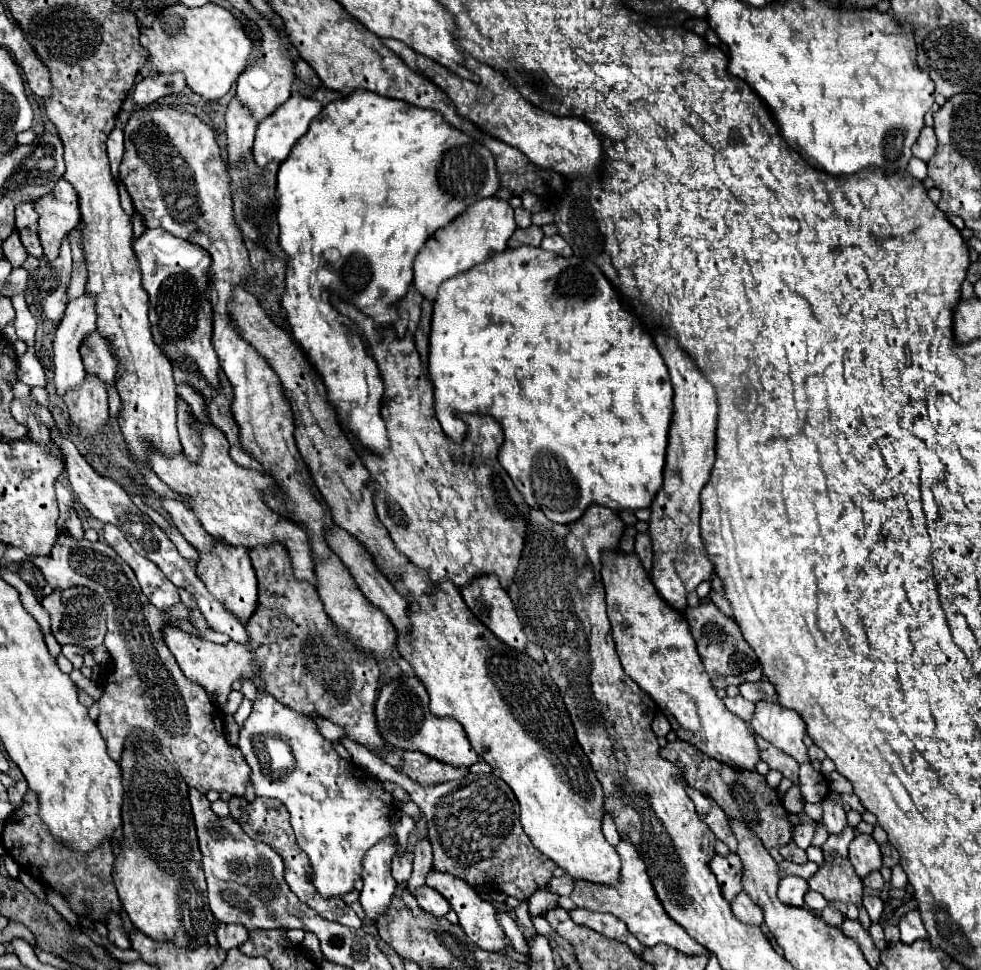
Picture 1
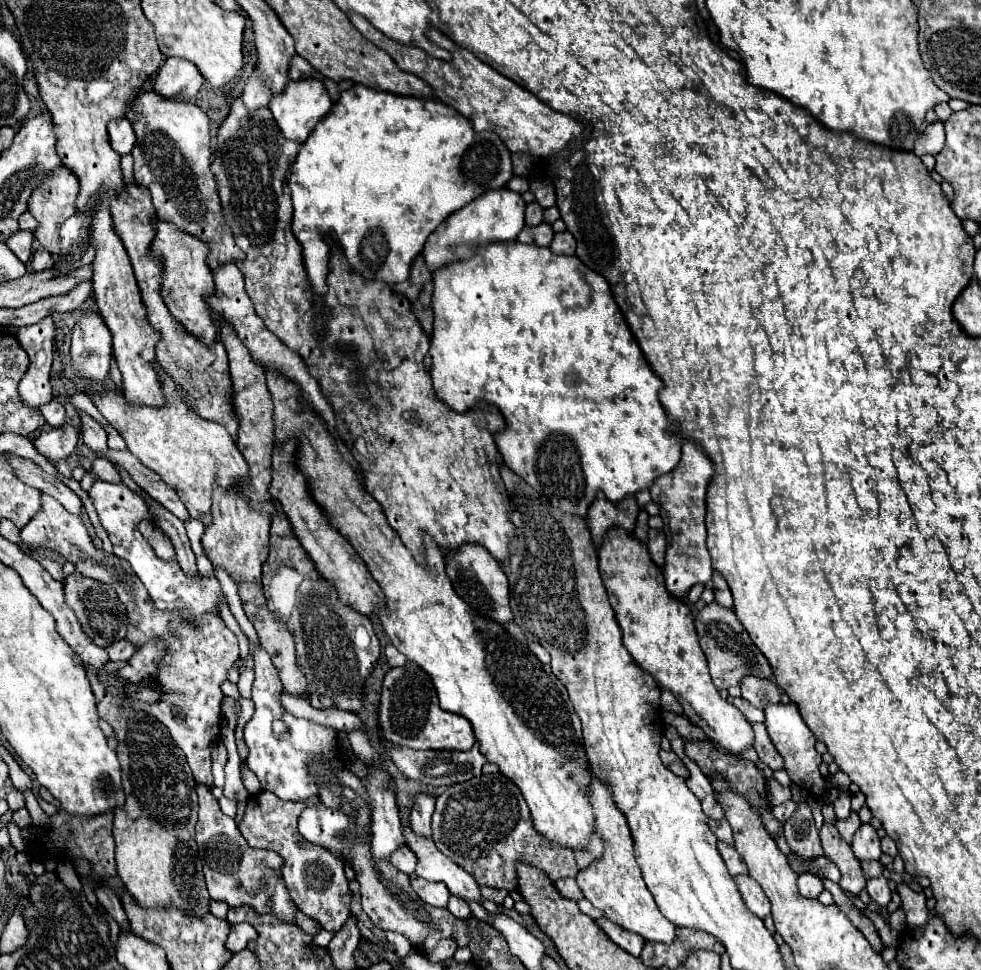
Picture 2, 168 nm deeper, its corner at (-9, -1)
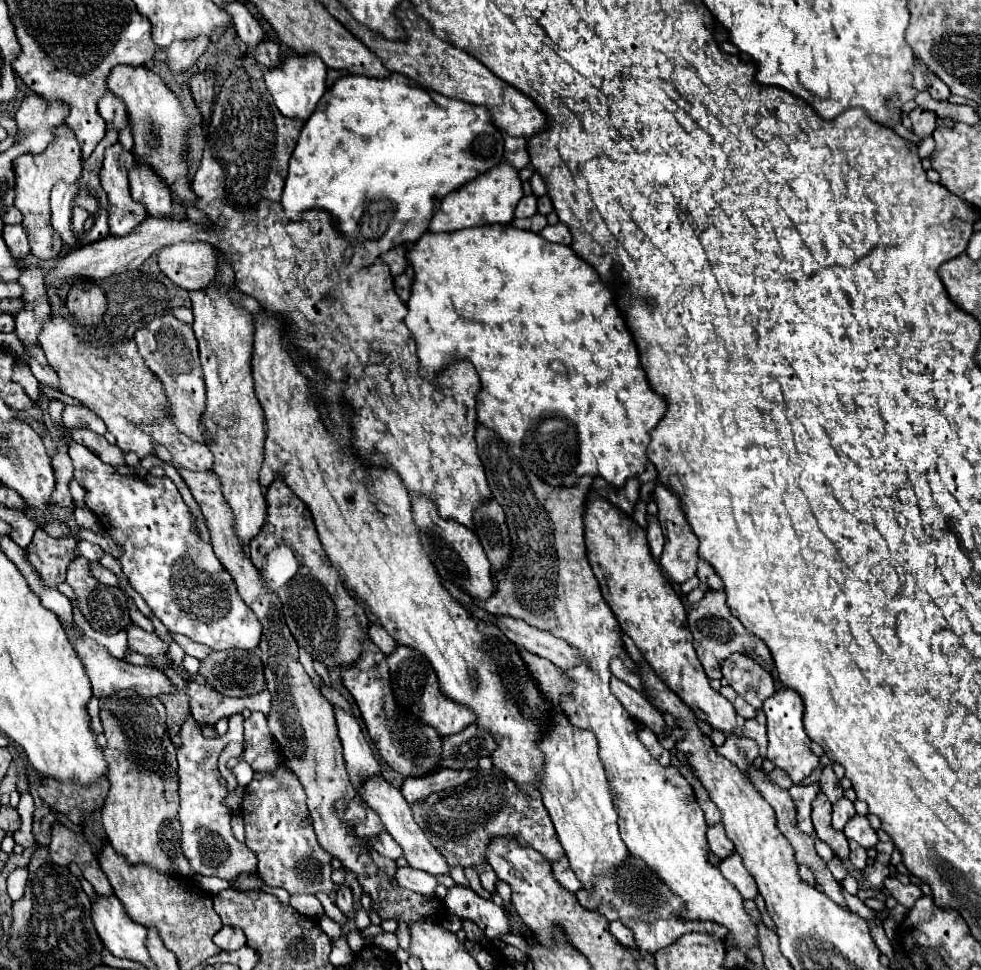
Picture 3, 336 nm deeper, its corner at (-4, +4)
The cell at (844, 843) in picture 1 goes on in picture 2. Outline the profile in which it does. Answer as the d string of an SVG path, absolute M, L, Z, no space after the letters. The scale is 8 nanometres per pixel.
M852 812L848 820L836 820L836 828L838 828L840 836L842 836L846 842L852 842L852 836L854 836L854 832L860 828L860 824L862 824L862 822L860 822L860 818L858 818L856 812Z

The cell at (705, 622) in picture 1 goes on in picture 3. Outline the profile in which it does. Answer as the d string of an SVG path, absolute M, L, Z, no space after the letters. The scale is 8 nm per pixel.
M709 589L705 593L705 597L697 605L691 607L691 615L687 617L687 621L689 621L689 629L693 633L693 643L695 643L697 657L699 657L699 661L701 661L701 665L703 665L709 679L721 679L721 661L727 659L733 653L745 653L753 659L763 659L763 661L759 661L759 665L765 667L767 671L771 671L775 667L767 645L757 635L749 633L737 621L737 617L731 615L731 611L725 603L725 591Z

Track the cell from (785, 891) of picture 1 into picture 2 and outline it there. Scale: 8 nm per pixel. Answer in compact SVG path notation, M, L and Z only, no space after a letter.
M806 872L806 874L798 876L798 890L804 898L818 898L820 892L824 890L824 886L822 886L822 880L818 876Z

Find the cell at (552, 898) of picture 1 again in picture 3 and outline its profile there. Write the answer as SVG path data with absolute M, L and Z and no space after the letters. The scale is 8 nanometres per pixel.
M563 857L559 859L557 863L553 863L553 873L555 873L555 879L569 891L579 891L581 889L581 881L577 879L577 875L573 873L573 869L569 867L569 861Z

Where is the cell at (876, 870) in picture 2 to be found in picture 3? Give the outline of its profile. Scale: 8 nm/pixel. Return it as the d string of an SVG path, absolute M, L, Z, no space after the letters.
M849 841L849 847L851 847L851 853L849 853L849 861L857 867L857 869L865 869L865 861L867 861L867 853L865 849L859 845L859 843L853 843Z

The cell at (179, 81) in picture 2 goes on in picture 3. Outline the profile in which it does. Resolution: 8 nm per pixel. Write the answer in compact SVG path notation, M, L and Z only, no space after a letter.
M205 35L191 39L191 41L173 41L167 47L167 63L173 75L179 75L187 69L191 69L197 63L197 57L207 49L209 39Z

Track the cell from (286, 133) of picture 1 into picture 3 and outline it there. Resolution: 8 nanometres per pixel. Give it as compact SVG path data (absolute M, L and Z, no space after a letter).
M291 53L291 55L283 57L279 67L265 69L265 83L275 99L277 109L285 117L307 119L315 111L317 101L323 97L323 93L327 89L325 87L325 73L327 73L327 67L315 53L307 53L307 55Z

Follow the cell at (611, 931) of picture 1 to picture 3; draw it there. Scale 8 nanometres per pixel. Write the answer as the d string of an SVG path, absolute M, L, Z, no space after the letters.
M613 921L611 923L611 933L615 935L615 939L621 943L621 945L625 945L625 947L635 947L635 939L633 939L633 931L629 931L629 927L625 927L621 921Z

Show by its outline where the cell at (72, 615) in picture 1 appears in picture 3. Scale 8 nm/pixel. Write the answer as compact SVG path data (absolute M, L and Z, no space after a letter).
M77 557L71 565L69 565L69 571L67 571L67 579L65 579L73 591L77 593L77 605L81 609L81 613L85 615L85 619L89 621L89 625L99 631L99 633L107 633L107 635L113 635L117 631L121 631L123 627L129 627L131 625L131 619L129 619L129 611L127 611L127 597L123 595L123 591L119 587L109 587L109 585L103 585L101 581L97 581L91 571L89 571L89 561L85 557Z

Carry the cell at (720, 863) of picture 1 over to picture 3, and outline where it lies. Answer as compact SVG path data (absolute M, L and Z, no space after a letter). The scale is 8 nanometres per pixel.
M711 825L709 829L707 829L707 841L709 841L709 849L717 855L717 857L721 857L721 859L725 859L727 855L731 855L733 853L733 843L727 839L727 835L725 835L725 831L723 831L723 825Z

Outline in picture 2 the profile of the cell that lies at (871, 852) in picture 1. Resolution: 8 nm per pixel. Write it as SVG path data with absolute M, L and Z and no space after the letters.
M862 824L858 828L858 832L854 834L854 840L852 840L852 850L860 862L880 860L880 856L882 856L880 836L876 834L876 830L870 824Z

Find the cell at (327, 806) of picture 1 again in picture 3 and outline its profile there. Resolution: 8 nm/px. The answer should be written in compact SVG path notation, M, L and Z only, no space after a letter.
M251 713L251 717L245 719L245 743L247 749L243 751L241 759L247 761L253 771L271 773L283 765L277 741L271 737L269 727L265 723L265 715Z

